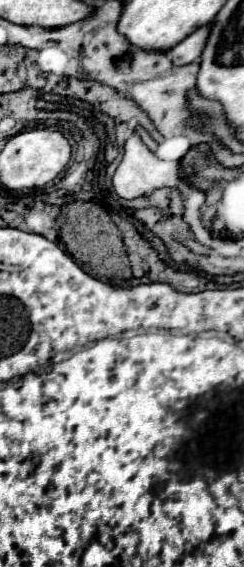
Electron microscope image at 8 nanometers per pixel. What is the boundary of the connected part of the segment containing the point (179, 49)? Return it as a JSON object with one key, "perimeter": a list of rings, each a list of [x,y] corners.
{"perimeter":[[[207,26],[195,30],[191,36],[187,36],[183,42],[179,42],[179,46],[171,48],[167,52],[167,56],[175,66],[191,64],[193,60],[199,60],[199,54],[203,50],[203,42],[207,42]]]}

